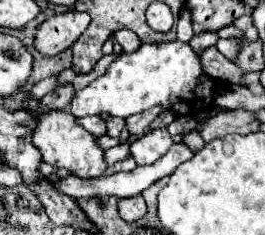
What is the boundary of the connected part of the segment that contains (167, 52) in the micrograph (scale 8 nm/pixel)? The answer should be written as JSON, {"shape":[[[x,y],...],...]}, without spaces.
{"shape":[[[160,41],[144,43],[134,53],[118,55],[104,75],[74,93],[70,111],[78,117],[102,113],[112,117],[130,117],[154,105],[162,105],[166,111],[172,109],[174,113],[190,113],[192,109],[208,107],[218,93],[218,83],[206,77],[200,67],[200,57],[188,43]]]}

